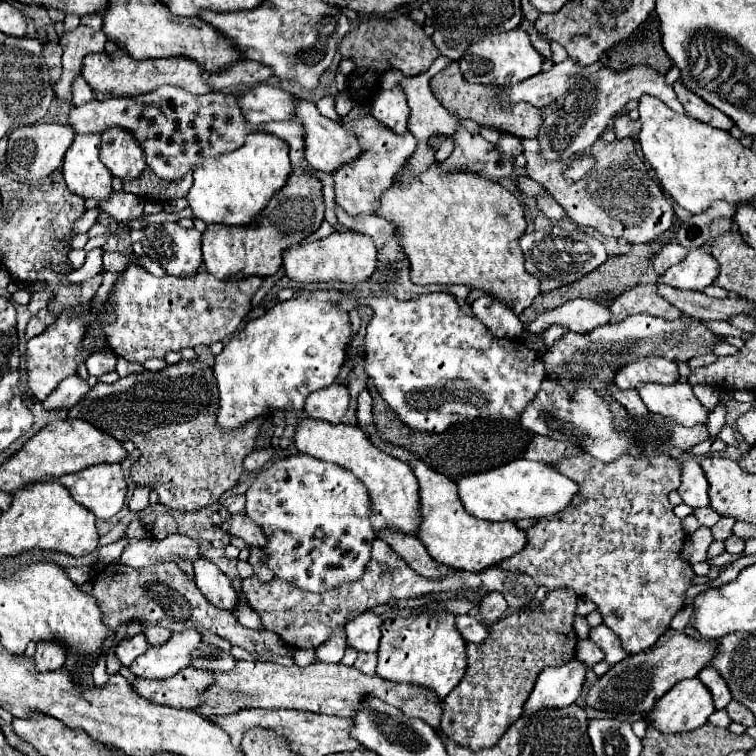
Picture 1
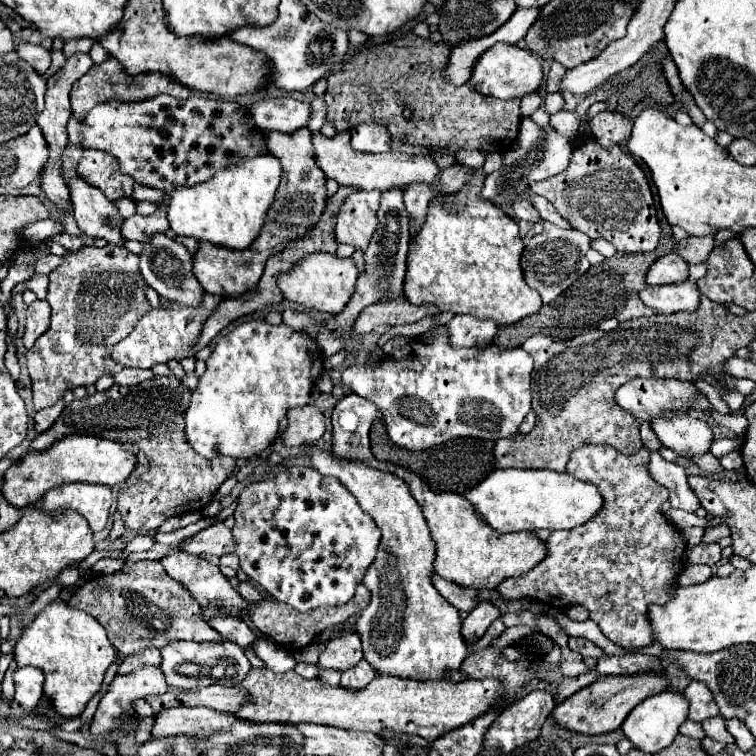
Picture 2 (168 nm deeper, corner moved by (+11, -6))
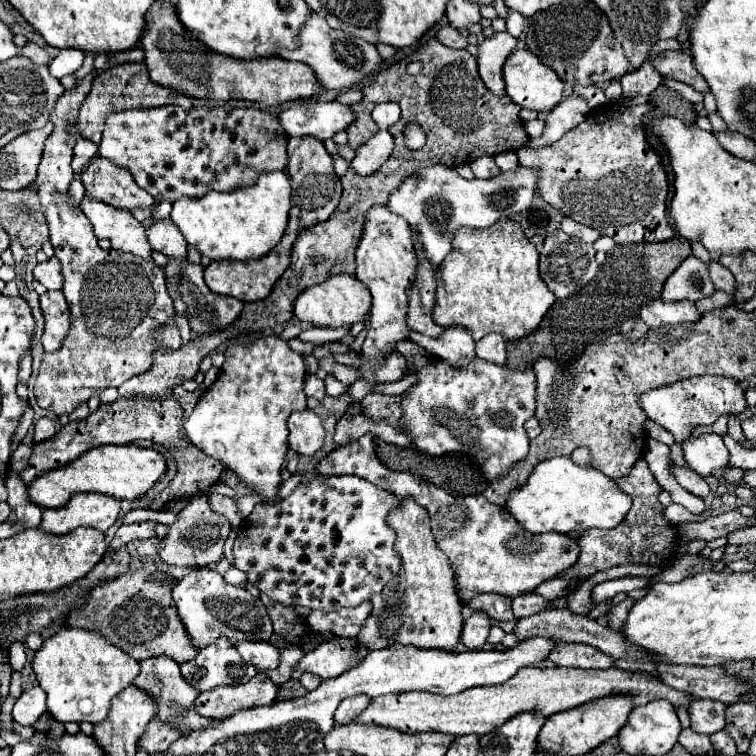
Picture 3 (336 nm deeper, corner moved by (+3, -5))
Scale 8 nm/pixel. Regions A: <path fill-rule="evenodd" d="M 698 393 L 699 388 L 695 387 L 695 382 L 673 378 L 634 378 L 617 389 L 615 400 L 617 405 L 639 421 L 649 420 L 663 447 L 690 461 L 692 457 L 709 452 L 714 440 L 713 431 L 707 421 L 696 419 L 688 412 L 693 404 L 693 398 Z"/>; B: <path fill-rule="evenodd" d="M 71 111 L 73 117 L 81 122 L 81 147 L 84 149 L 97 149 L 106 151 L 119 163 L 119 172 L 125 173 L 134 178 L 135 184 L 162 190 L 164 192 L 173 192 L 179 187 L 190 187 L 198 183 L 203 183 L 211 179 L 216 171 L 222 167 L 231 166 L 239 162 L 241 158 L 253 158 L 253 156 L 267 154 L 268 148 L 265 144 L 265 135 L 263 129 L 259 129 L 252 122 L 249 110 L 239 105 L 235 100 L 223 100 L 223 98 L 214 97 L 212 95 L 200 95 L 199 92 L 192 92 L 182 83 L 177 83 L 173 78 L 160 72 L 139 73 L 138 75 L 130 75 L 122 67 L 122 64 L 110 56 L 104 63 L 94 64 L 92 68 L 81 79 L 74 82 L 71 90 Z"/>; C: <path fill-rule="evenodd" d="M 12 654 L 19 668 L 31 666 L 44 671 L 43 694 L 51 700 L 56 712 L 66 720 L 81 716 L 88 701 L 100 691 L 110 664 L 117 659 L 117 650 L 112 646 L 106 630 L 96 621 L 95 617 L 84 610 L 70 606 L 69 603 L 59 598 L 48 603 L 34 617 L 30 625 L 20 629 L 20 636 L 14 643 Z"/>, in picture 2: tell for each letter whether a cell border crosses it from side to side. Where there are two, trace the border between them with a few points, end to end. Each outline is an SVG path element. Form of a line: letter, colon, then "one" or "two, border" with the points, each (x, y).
A: two, border (687, 412), (669, 410), (648, 419)
B: two, border (192, 93), (184, 99), (160, 93), (143, 100), (100, 101), (81, 122)
C: one

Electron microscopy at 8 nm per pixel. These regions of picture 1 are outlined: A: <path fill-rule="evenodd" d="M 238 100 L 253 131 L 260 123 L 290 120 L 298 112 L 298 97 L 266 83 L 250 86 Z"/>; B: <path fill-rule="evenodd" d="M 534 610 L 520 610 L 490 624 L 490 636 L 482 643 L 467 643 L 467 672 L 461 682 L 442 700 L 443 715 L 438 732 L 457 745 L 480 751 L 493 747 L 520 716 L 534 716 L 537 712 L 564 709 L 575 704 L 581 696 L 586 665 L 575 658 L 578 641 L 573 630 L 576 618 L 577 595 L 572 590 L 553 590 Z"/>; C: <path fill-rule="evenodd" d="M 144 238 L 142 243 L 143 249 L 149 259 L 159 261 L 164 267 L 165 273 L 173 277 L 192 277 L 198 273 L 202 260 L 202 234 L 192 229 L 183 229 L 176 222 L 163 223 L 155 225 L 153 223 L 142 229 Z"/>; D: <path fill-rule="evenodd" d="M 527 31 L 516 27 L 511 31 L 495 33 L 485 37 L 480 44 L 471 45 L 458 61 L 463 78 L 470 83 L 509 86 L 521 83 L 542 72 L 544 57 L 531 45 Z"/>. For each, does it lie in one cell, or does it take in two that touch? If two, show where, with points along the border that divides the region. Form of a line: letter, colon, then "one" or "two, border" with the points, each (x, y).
A: one
B: two, border (574, 658), (566, 663), (545, 668), (536, 677), (534, 685), (522, 705), (522, 715)
C: one
D: one

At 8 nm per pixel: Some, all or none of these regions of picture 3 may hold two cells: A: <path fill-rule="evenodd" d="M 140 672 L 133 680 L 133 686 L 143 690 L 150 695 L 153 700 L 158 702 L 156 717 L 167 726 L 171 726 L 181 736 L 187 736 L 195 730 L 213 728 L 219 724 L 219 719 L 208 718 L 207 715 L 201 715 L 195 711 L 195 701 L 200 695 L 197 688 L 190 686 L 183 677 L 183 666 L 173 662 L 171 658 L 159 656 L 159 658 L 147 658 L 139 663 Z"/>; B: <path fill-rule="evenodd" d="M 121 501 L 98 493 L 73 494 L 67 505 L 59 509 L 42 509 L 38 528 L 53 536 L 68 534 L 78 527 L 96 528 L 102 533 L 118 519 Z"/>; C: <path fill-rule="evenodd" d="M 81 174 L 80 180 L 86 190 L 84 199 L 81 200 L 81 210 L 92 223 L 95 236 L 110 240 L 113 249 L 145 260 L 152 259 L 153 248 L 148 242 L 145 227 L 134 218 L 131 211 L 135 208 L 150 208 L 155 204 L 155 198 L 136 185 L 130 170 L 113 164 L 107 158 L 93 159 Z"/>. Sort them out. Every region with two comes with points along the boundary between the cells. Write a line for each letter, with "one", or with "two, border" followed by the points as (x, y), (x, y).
A: one
B: one
C: two, border (84, 198), (88, 197), (130, 211)

